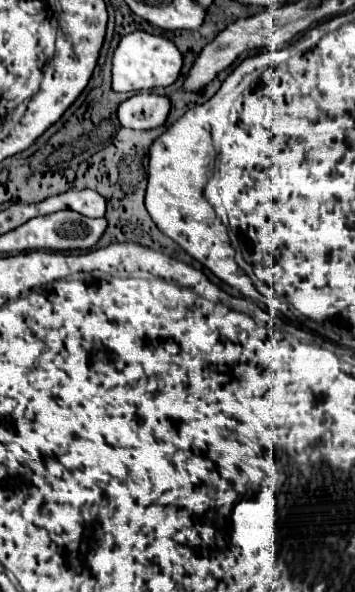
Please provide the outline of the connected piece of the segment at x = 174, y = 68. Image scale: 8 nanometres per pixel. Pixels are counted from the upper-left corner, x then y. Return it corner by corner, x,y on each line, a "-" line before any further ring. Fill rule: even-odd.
134,31
118,43
114,57
112,57
112,89
114,91
142,91
142,89
156,89
168,87
180,77
182,69
182,53
178,47
164,39
150,35
146,31

